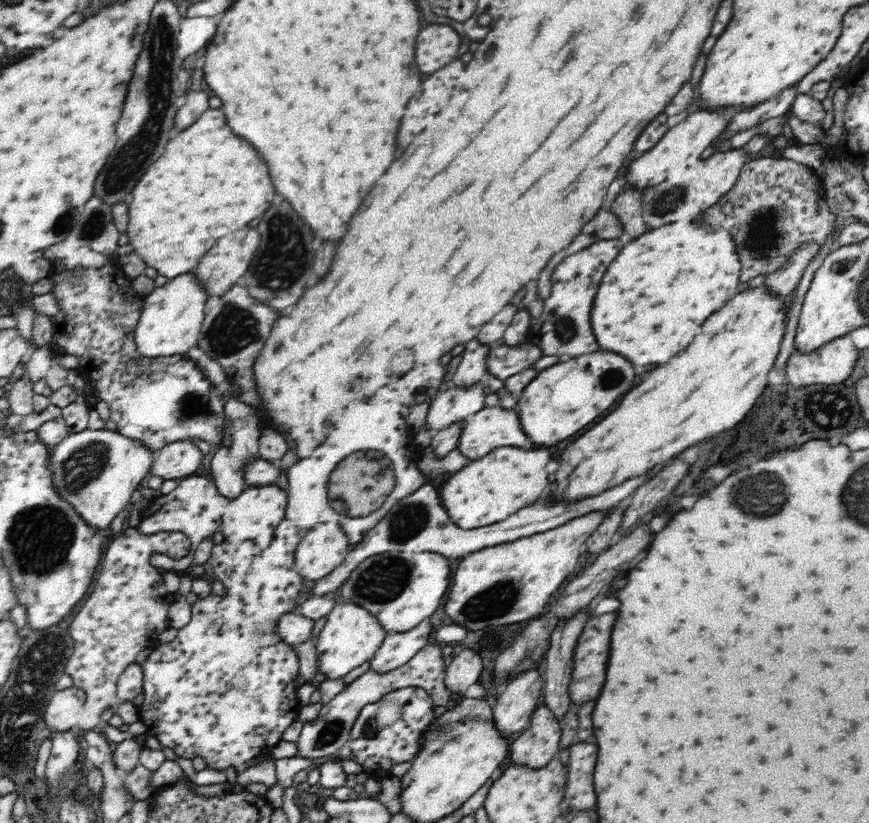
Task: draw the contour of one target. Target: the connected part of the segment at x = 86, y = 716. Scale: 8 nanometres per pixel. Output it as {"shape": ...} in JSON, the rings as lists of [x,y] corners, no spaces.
{"shape":[[[129,526],[127,529],[122,530],[122,534],[120,534],[120,536],[115,538],[110,543],[106,553],[101,557],[101,564],[99,565],[96,579],[92,584],[90,591],[82,600],[82,602],[77,606],[76,611],[73,613],[73,617],[69,626],[69,631],[72,635],[72,640],[74,641],[73,653],[72,656],[68,658],[68,664],[66,664],[66,668],[64,668],[64,673],[69,674],[72,677],[74,687],[78,687],[84,690],[84,693],[86,693],[86,702],[84,702],[84,708],[81,712],[81,720],[78,722],[78,726],[81,729],[85,729],[86,731],[88,729],[99,729],[101,726],[100,724],[102,724],[100,717],[107,709],[113,710],[114,714],[116,714],[115,707],[120,703],[117,695],[118,677],[124,672],[124,670],[127,669],[129,664],[132,664],[134,660],[136,660],[136,656],[138,656],[138,652],[140,652],[140,650],[147,648],[151,641],[154,641],[161,632],[164,632],[164,630],[170,627],[168,621],[168,613],[171,605],[170,600],[168,600],[169,592],[168,589],[166,589],[166,585],[164,584],[161,570],[155,566],[152,566],[152,563],[150,562],[150,556],[156,552],[165,554],[169,558],[180,559],[188,554],[190,546],[190,539],[183,532],[157,532],[156,534],[142,534],[140,531],[138,531],[137,528]]]}

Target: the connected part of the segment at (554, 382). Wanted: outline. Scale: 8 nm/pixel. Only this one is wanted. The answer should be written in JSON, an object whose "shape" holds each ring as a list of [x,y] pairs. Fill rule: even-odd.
{"shape":[[[594,352],[562,359],[544,369],[522,390],[515,407],[520,425],[536,444],[556,444],[594,424],[608,408],[618,404],[636,380],[634,366],[614,352]]]}

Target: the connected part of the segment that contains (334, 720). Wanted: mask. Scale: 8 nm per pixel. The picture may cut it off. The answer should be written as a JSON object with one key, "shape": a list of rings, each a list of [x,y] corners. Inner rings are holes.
{"shape":[[[432,642],[432,646],[426,646],[424,650],[416,653],[406,664],[389,670],[388,672],[378,673],[369,669],[364,674],[356,678],[352,683],[344,688],[339,694],[332,698],[328,703],[322,706],[319,716],[316,720],[303,723],[302,732],[299,740],[296,742],[298,746],[298,755],[295,761],[298,765],[310,765],[312,762],[321,758],[331,758],[350,741],[351,730],[362,711],[367,705],[370,705],[382,697],[386,697],[388,693],[396,690],[406,690],[408,686],[418,688],[418,690],[426,690],[434,705],[446,706],[452,691],[446,687],[444,683],[444,672],[446,664],[444,664],[444,656],[442,656],[443,644]]]}

